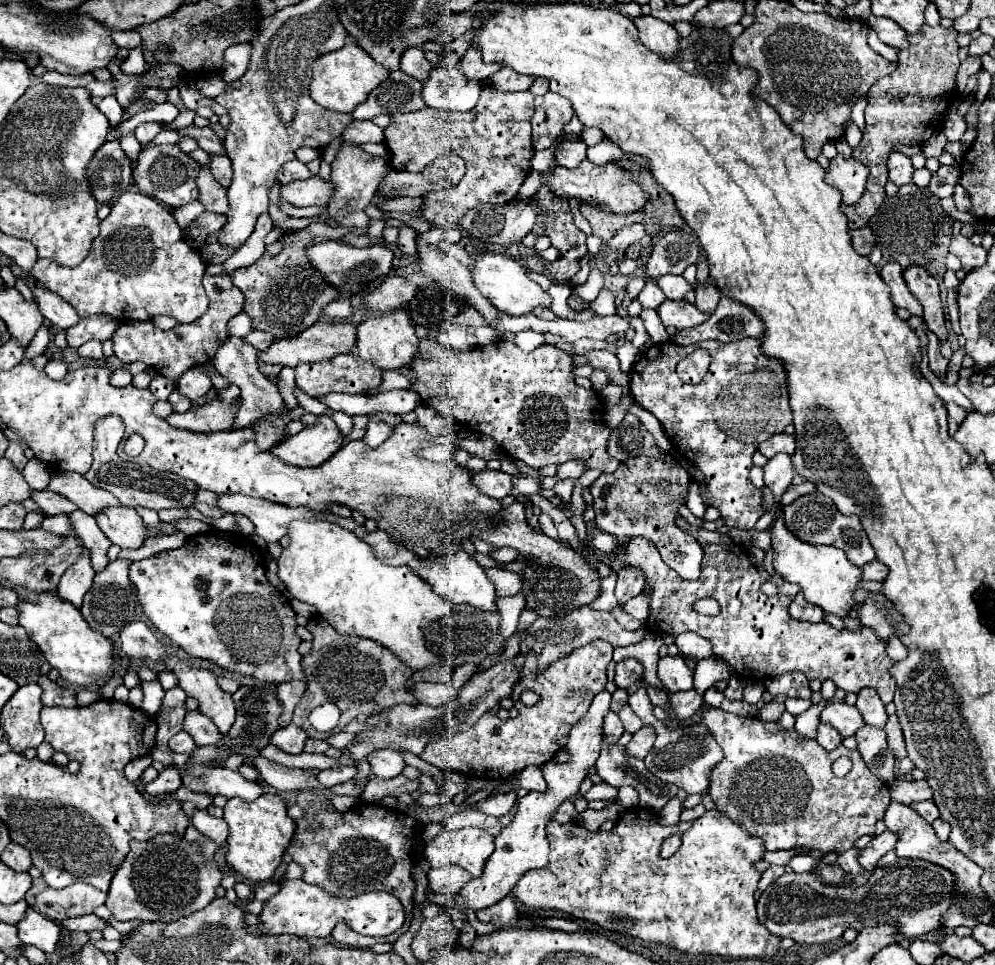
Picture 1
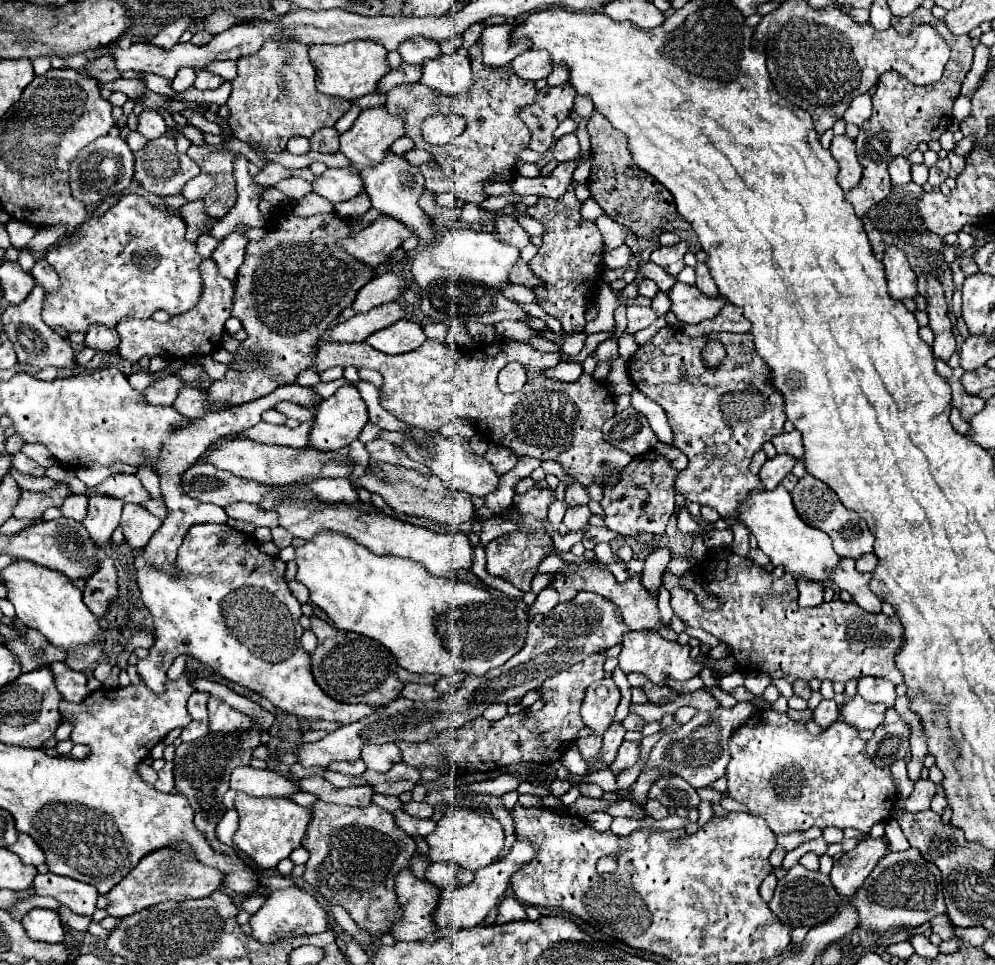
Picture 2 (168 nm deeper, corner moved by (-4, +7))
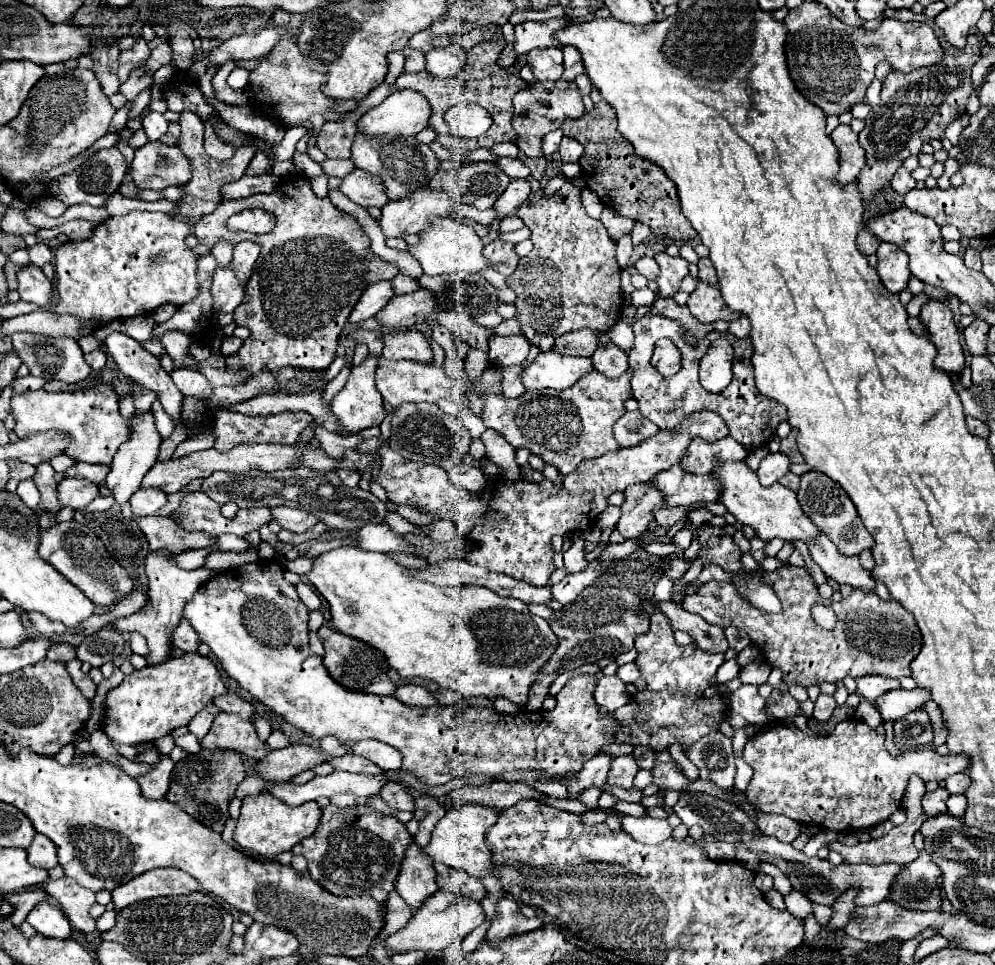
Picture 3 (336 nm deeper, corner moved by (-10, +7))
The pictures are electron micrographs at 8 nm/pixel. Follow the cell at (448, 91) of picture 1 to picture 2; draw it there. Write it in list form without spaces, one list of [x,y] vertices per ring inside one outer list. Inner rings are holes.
[[[454,51],[452,55],[438,55],[436,59],[428,59],[424,61],[422,67],[424,73],[420,81],[430,89],[436,89],[446,95],[464,93],[474,83],[470,71],[470,59],[460,51]]]

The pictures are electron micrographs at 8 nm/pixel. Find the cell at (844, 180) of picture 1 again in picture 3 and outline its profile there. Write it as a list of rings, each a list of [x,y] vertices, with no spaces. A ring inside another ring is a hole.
[[[838,125],[832,133],[832,141],[840,151],[840,171],[836,179],[840,183],[854,183],[864,169],[864,149],[858,143],[858,135],[848,125]]]

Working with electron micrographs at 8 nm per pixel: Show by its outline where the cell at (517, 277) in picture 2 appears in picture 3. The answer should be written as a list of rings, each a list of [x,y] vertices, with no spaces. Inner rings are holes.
[[[500,239],[488,243],[484,247],[484,255],[492,261],[492,269],[496,269],[498,273],[510,277],[516,270],[520,261],[520,256],[514,251],[514,243],[504,243]]]

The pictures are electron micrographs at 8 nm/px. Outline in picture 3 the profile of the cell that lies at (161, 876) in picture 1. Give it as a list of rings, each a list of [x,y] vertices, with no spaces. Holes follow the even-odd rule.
[[[160,867],[116,887],[112,891],[112,903],[116,911],[120,911],[120,909],[126,909],[126,905],[132,905],[136,901],[186,895],[186,893],[196,893],[196,891],[200,891],[200,883],[192,875],[184,873],[182,869]]]

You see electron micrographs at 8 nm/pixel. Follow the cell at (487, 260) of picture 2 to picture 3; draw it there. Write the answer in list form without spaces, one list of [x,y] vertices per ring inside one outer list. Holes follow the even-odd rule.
[[[438,217],[432,225],[420,235],[420,243],[410,247],[410,253],[420,261],[426,275],[444,275],[444,273],[480,273],[488,269],[488,259],[482,255],[484,243],[476,231],[454,217]]]

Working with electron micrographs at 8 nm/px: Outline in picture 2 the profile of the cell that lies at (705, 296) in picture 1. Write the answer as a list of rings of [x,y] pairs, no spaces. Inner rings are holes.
[[[706,263],[696,265],[696,287],[710,297],[718,297],[718,289],[714,285],[714,279],[710,277],[710,271],[708,271]]]

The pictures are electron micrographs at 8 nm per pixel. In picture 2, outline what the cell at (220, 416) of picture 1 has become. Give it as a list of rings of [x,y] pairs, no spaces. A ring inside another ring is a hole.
[[[322,213],[312,217],[298,215],[280,215],[274,225],[268,229],[264,239],[250,241],[246,245],[246,259],[238,271],[238,281],[232,299],[232,317],[242,321],[248,339],[240,343],[240,351],[234,353],[234,361],[254,361],[254,367],[238,371],[234,365],[228,365],[224,379],[218,379],[208,389],[210,411],[242,405],[272,393],[280,385],[296,383],[298,373],[314,367],[318,339],[330,329],[332,321],[352,305],[356,293],[376,275],[376,269],[364,265],[356,257],[348,255],[338,241],[352,235],[352,227],[336,213]]]

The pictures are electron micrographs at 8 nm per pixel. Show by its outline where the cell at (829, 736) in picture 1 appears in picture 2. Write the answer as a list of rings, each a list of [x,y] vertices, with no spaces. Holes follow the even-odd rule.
[[[822,699],[820,705],[814,709],[814,721],[822,729],[828,729],[836,719],[838,719],[838,705],[836,705],[836,701],[834,699],[830,699],[830,701]]]

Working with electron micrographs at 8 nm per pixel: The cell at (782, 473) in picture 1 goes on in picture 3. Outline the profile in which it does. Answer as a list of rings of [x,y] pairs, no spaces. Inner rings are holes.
[[[768,453],[760,467],[758,467],[758,479],[764,487],[774,485],[780,477],[784,477],[784,473],[790,471],[790,461],[788,457],[784,457],[784,453]]]

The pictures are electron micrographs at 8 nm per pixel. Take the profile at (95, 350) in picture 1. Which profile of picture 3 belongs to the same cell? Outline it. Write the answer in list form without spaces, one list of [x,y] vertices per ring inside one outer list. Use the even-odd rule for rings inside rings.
[[[96,349],[96,351],[88,353],[84,359],[86,359],[86,363],[88,363],[94,371],[98,371],[98,369],[102,369],[104,363],[106,363],[106,353],[104,353],[102,349]]]

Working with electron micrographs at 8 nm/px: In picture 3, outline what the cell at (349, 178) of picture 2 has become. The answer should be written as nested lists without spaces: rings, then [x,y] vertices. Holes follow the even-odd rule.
[[[354,169],[352,173],[348,173],[342,183],[340,183],[340,191],[354,203],[368,207],[368,205],[376,205],[382,207],[384,203],[388,203],[388,197],[382,191],[380,179],[372,177],[366,171]]]

